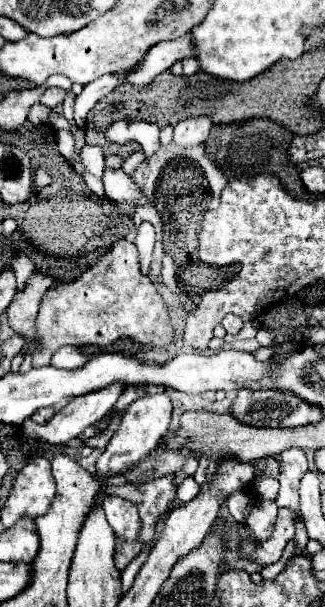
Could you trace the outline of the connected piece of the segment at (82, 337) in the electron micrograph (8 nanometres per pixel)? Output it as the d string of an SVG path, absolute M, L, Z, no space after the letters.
M126 239L116 241L114 247L106 255L102 255L90 269L86 269L78 279L62 281L56 289L50 289L42 301L42 307L40 307L40 313L36 319L36 327L38 327L38 337L40 337L42 349L32 353L32 367L48 365L52 355L64 345L102 347L112 345L122 337L128 337L142 345L166 347L172 343L172 337L174 337L166 303L164 303L162 295L156 291L156 287L150 283L150 279L140 273L136 245Z

